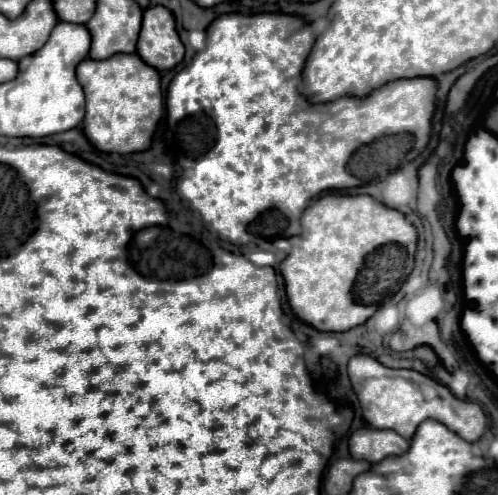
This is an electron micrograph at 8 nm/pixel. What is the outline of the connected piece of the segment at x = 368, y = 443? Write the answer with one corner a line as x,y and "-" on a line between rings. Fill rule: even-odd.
361,427
349,437
349,453
353,459
365,459
377,463
387,455
399,455
407,447
407,439
391,429
373,429

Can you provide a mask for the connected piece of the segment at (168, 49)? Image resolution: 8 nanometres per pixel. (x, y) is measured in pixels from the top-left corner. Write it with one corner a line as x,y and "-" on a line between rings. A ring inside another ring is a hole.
155,5
143,11
137,39
137,55
157,71
173,69
181,63
185,47
175,31
175,19
169,9

